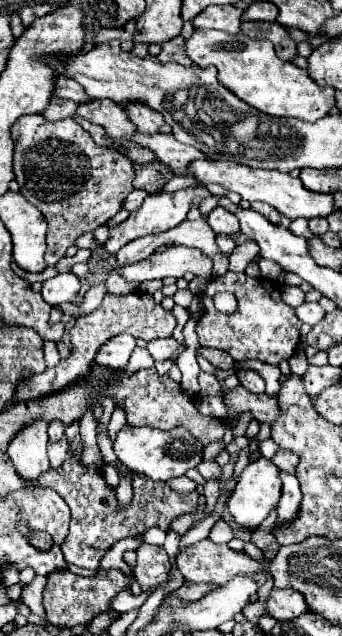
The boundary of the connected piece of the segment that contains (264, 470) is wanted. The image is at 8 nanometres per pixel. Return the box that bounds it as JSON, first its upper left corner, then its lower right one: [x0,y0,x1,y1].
[227,458,281,528]

